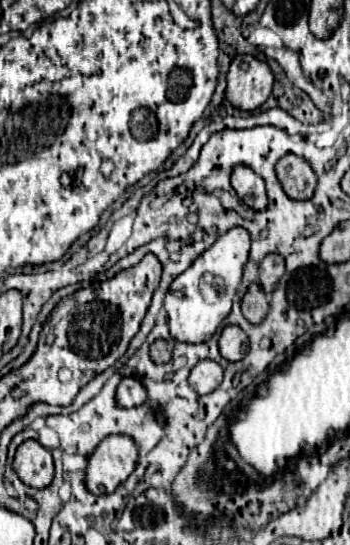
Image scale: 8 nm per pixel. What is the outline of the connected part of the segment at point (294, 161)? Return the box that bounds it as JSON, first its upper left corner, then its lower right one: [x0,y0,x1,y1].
[277,153,317,201]

